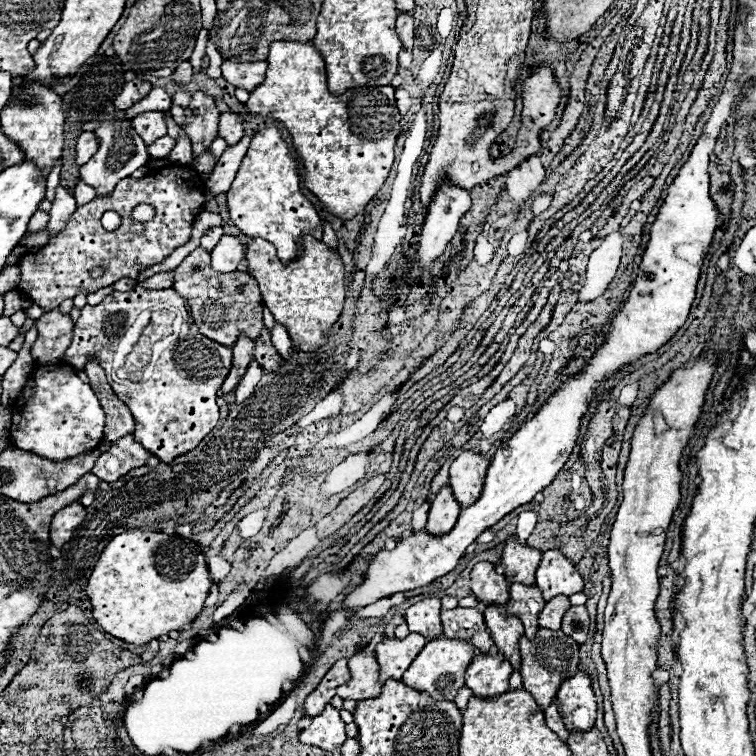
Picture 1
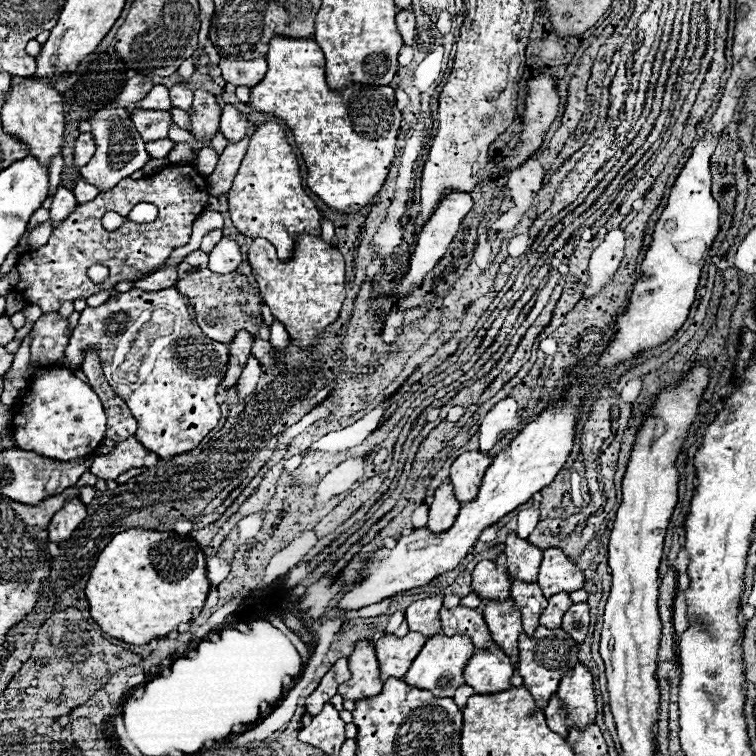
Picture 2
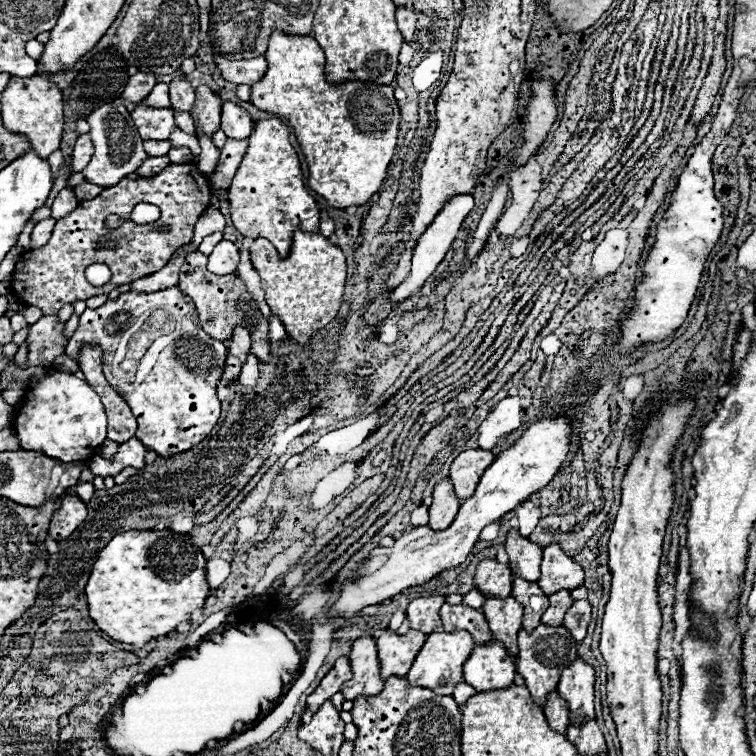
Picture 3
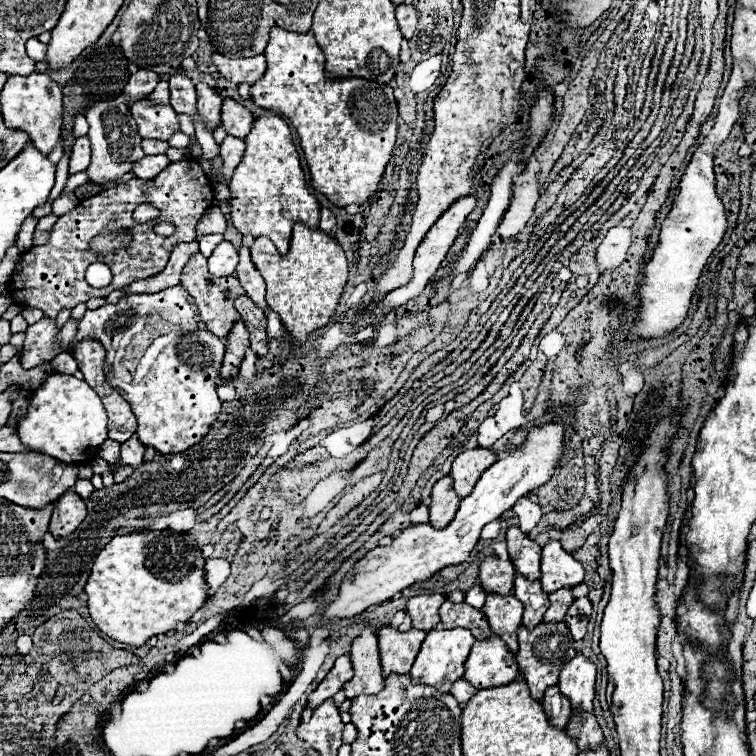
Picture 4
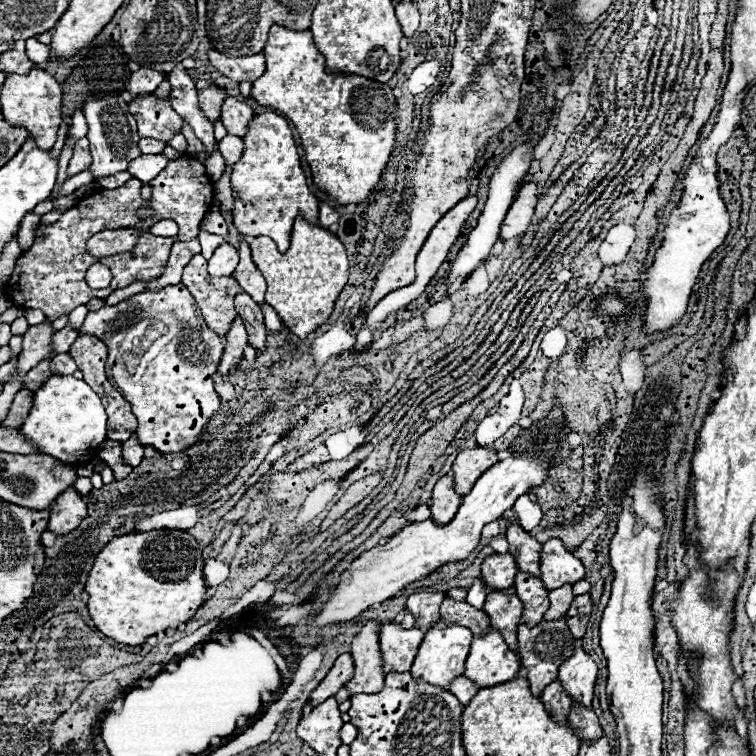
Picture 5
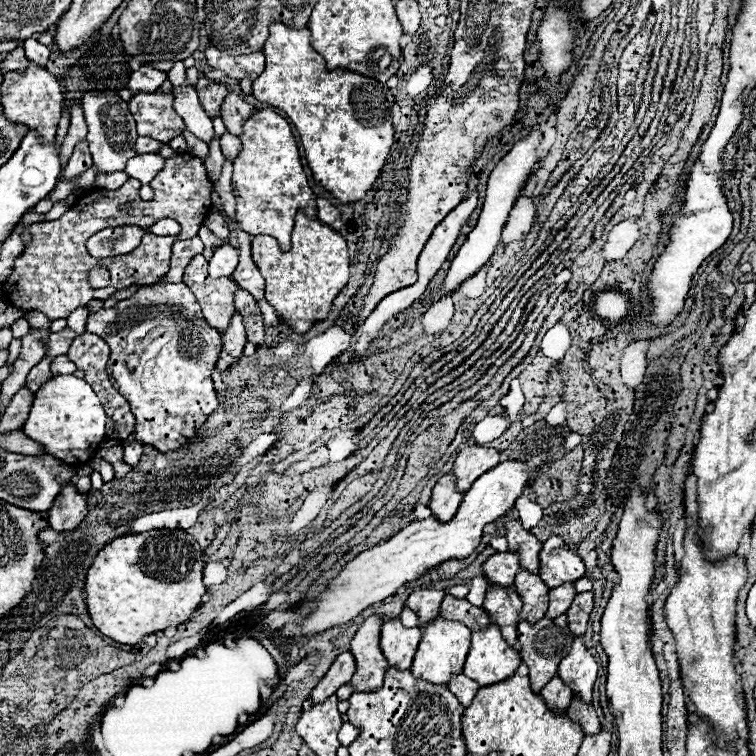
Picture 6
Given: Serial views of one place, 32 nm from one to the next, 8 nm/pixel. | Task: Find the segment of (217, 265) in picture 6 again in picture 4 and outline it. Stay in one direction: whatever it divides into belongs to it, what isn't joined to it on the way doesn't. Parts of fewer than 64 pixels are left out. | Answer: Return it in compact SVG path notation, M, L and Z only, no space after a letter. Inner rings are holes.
M220 242L212 256L208 258L208 272L214 276L230 276L234 274L238 264L238 250L234 248L232 242Z

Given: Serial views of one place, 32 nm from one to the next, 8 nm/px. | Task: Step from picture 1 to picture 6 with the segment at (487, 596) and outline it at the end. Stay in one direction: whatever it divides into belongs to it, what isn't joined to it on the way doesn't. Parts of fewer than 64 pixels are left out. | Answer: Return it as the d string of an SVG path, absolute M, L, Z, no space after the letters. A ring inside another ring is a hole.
M496 552L496 554L488 556L488 560L482 564L482 572L484 572L488 584L508 588L514 584L514 576L520 572L518 554Z

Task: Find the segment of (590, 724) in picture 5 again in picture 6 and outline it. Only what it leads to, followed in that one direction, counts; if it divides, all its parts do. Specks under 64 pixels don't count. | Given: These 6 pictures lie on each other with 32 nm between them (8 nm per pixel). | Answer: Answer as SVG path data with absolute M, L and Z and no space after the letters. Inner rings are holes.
M574 698L570 708L568 708L568 716L574 724L578 724L584 732L584 736L592 736L592 734L598 734L602 728L600 728L600 720L592 708L592 704L584 704L582 700Z

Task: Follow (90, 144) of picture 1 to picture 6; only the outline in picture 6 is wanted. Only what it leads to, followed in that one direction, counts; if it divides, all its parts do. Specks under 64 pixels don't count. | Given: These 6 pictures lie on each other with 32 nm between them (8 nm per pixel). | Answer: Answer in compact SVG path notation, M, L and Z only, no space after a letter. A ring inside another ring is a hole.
M80 140L74 148L74 154L72 154L66 170L64 170L64 180L76 178L78 174L86 172L90 166L92 166L92 156L90 156L90 150L88 150L88 142Z

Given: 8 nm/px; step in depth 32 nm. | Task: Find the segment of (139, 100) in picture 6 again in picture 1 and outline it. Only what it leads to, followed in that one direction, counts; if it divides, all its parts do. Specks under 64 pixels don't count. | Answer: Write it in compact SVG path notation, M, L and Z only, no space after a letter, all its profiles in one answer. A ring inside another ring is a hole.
M142 112L132 118L132 128L146 144L154 144L158 136L166 134L166 116L164 112Z

